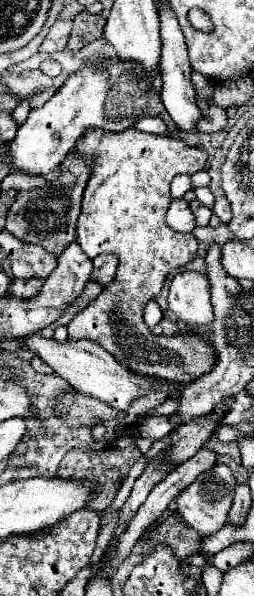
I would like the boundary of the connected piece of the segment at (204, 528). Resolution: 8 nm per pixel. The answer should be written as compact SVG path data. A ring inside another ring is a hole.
M216 464L212 470L202 472L188 488L184 488L178 496L176 496L176 506L178 506L178 514L184 518L184 522L188 526L192 526L200 536L204 534L212 534L216 532L220 526L224 526L226 518L228 518L228 510L232 504L232 496L234 496L234 476L230 472L228 466L224 464Z

